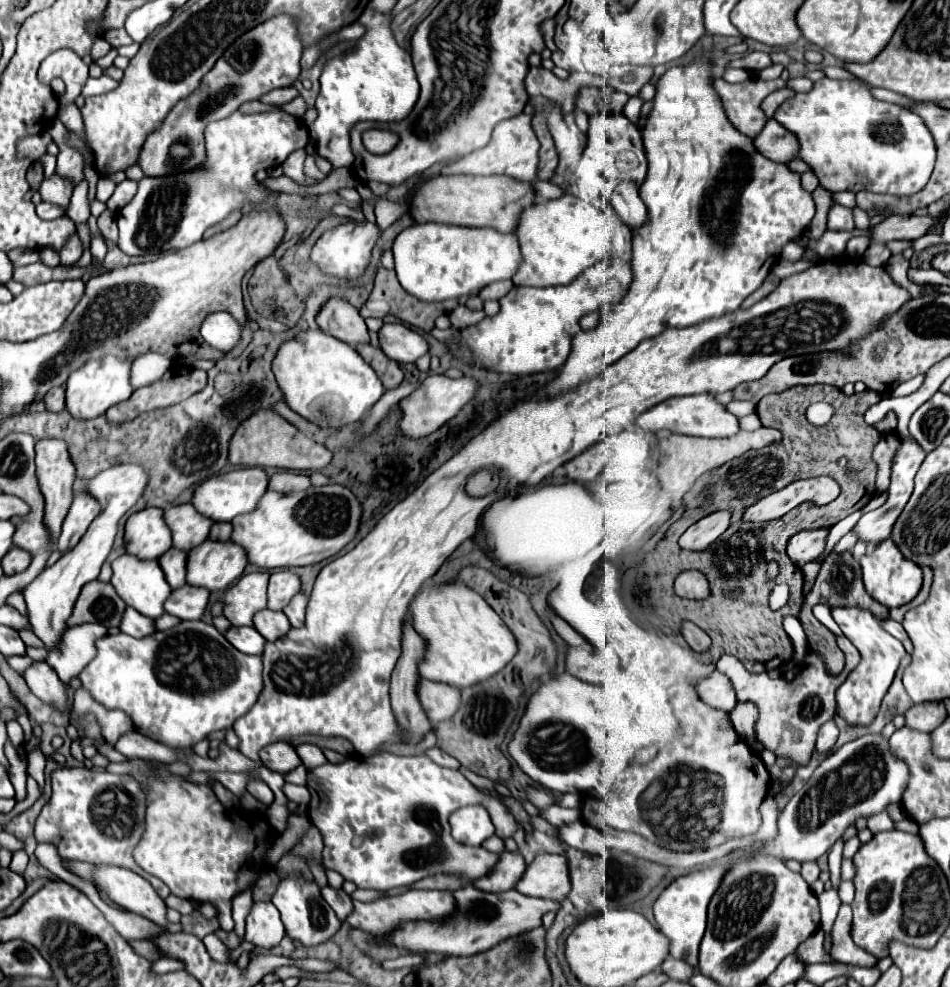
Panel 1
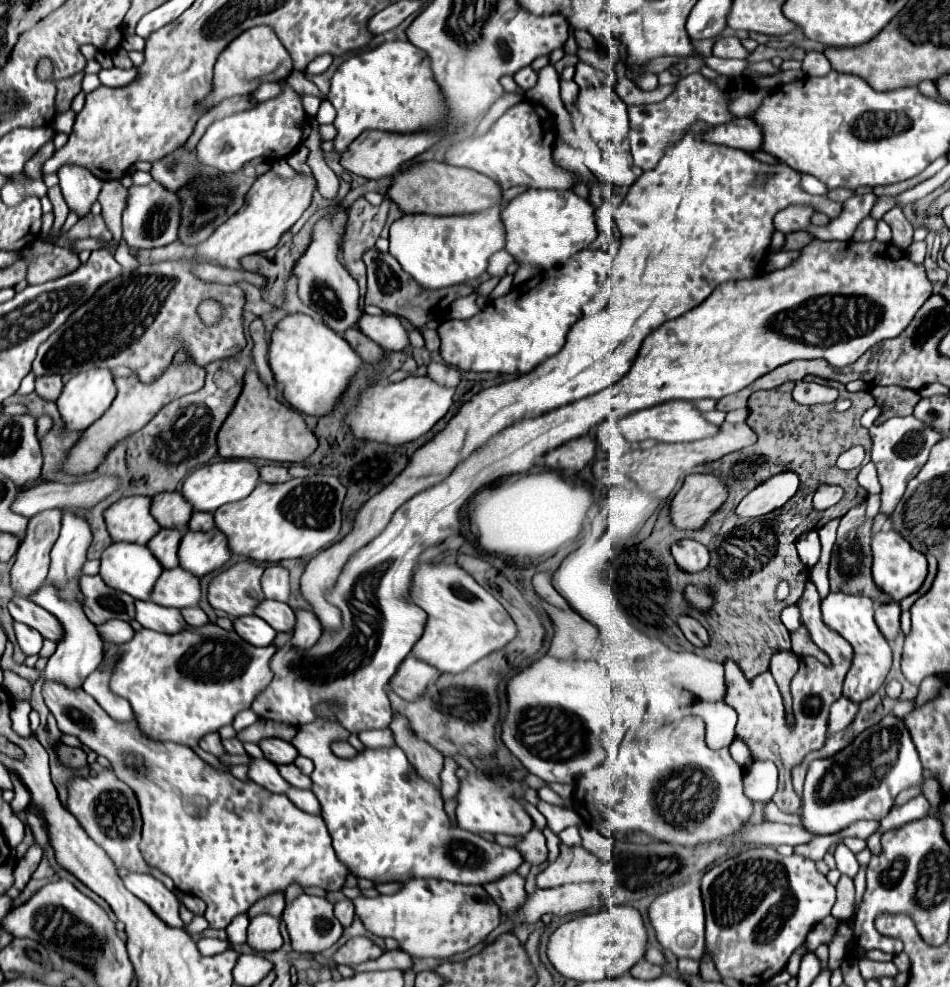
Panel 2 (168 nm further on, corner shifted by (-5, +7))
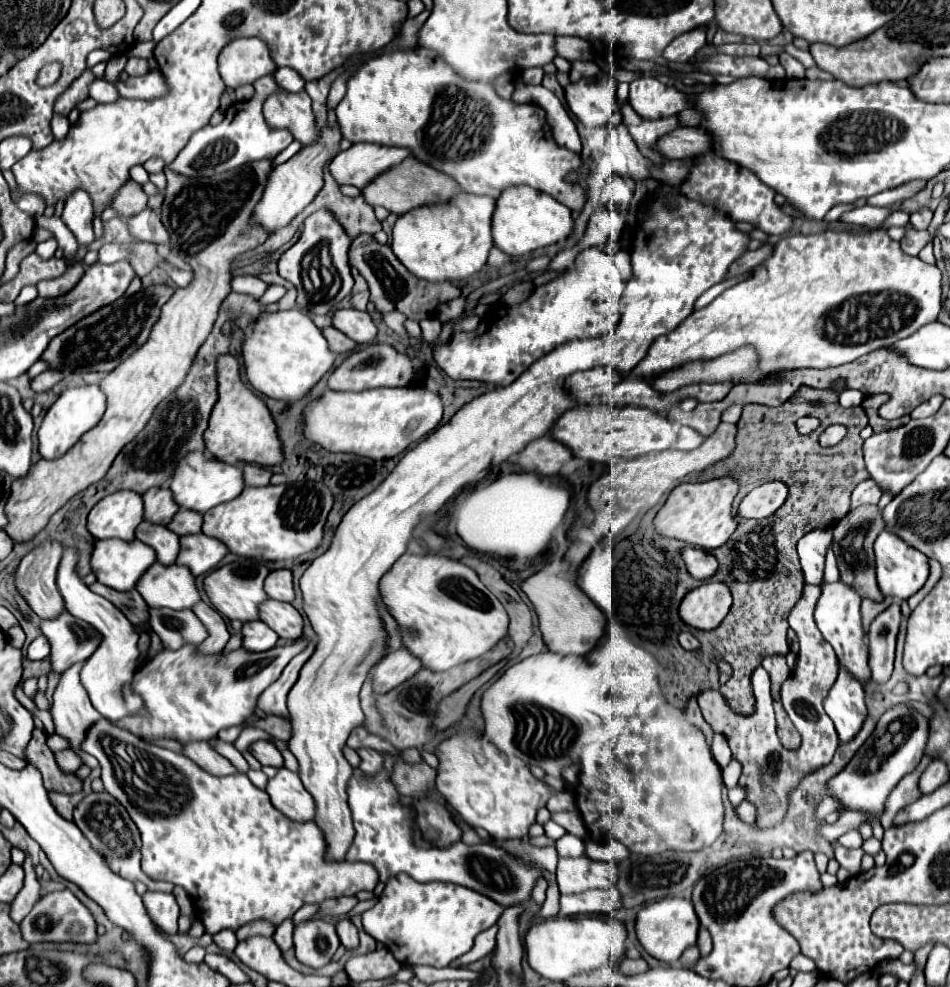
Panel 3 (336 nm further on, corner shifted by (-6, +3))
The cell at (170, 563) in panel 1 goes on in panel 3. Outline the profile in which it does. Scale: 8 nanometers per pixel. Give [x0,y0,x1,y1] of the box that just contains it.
[135,520,179,566]

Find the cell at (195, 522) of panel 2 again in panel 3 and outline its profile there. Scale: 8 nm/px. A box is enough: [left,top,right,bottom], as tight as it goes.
[167,510,203,536]

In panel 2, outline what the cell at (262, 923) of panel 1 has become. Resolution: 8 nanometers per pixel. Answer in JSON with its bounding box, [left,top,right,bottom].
[248,914,282,952]

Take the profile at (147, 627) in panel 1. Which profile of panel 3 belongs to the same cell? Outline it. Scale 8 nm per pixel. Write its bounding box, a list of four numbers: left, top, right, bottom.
[149,610,209,648]

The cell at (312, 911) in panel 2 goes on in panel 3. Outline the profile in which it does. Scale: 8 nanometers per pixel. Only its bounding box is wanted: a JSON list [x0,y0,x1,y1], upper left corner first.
[293,918,339,970]

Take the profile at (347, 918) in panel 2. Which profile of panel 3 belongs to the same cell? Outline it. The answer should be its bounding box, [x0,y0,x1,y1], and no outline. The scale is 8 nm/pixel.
[337,918,359,950]

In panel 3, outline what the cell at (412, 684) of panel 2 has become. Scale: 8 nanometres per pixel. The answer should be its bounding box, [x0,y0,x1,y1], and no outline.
[371,648,421,694]

